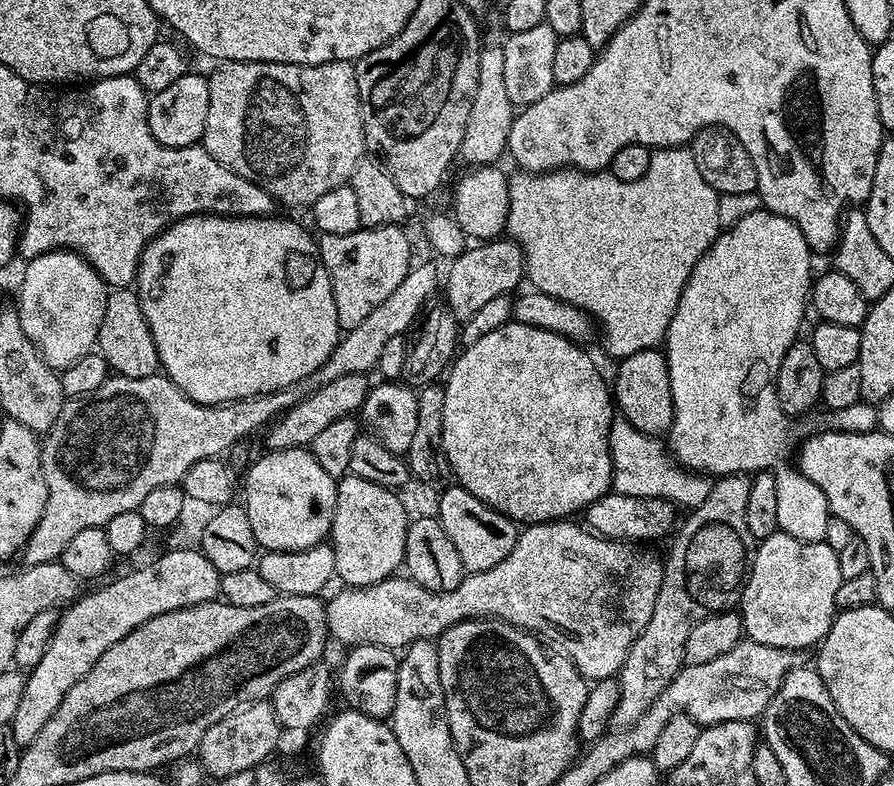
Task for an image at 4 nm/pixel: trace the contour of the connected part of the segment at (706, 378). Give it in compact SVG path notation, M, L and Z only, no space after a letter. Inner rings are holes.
M767 210L747 213L737 224L721 231L716 241L706 250L706 254L702 254L702 258L698 258L698 262L692 271L692 277L688 279L682 290L678 310L674 310L674 318L670 318L666 337L666 355L668 357L668 369L670 370L670 394L674 398L674 418L670 429L670 437L672 436L670 451L672 455L685 468L693 472L705 473L713 478L755 474L761 470L775 472L776 481L780 487L780 498L786 505L786 531L790 534L790 538L798 538L802 542L823 544L826 538L826 522L830 515L826 494L822 490L818 490L818 486L814 486L814 482L810 482L810 478L806 478L794 467L793 421L785 417L776 393L776 379L778 378L780 360L786 358L786 350L790 350L790 346L797 343L799 336L796 335L799 334L800 327L804 324L804 308L806 312L810 304L810 293L814 283L812 259L814 259L814 253L808 247L806 238L802 238L802 230L798 230L798 226L793 220L787 220Z

